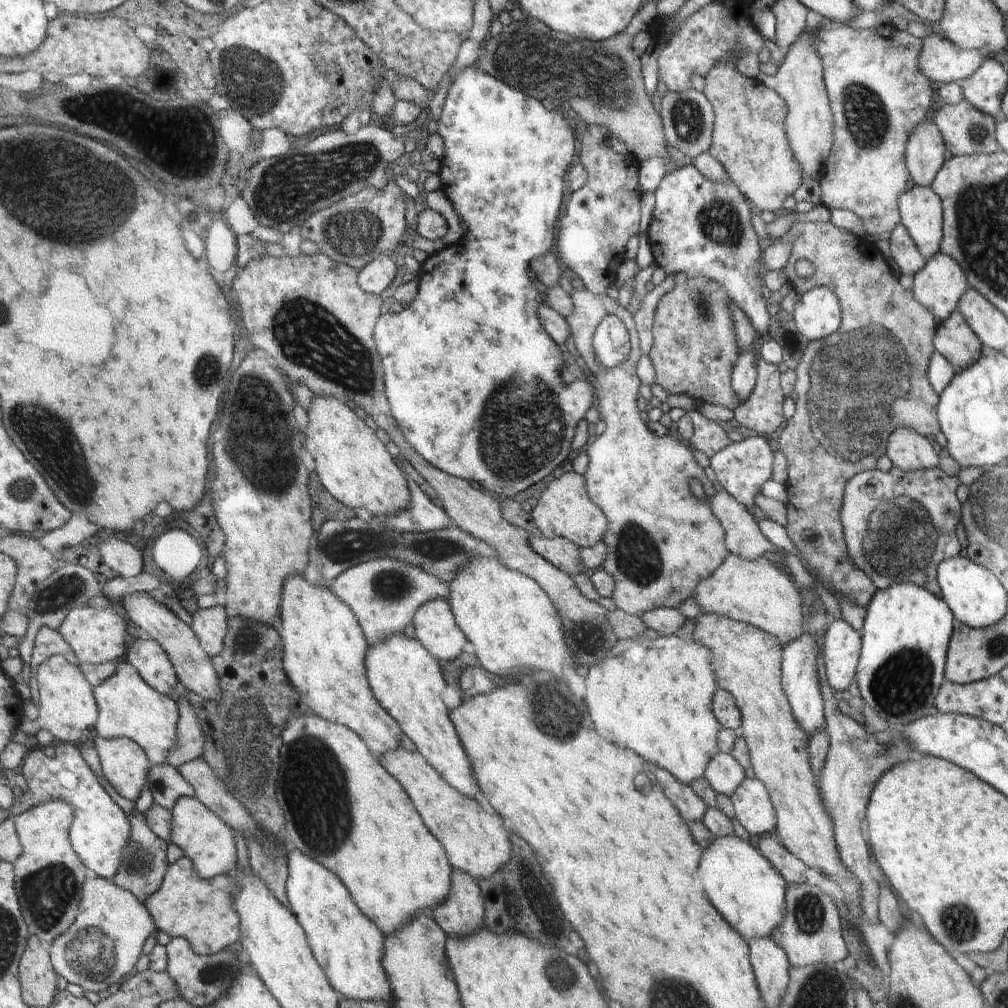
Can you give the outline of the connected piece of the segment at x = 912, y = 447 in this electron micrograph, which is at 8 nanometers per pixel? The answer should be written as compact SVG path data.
M898 428L890 436L889 452L886 452L888 458L894 463L894 466L900 468L903 472L918 472L918 470L930 470L938 466L938 454L932 450L932 444L918 432L910 428Z

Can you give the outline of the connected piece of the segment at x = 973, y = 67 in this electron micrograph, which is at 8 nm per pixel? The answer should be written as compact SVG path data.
M932 30L922 42L918 61L922 72L934 83L961 83L982 66L984 57L978 49L959 48L939 31Z

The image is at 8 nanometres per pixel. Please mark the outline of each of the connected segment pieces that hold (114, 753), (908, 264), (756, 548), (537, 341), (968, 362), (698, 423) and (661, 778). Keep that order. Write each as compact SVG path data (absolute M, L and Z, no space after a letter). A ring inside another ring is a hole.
M96 736L94 747L100 757L105 780L120 796L136 803L152 767L148 754L136 741L128 738Z
M902 224L894 228L890 238L890 254L895 261L897 269L902 274L917 275L928 263L918 252L917 245Z
M718 492L712 510L725 528L725 540L731 554L757 560L766 552L777 552L760 531L757 513L738 504L728 492Z
M472 65L454 74L447 94L438 120L438 134L445 148L438 173L442 181L440 190L451 201L450 204L454 206L460 220L468 224L468 234L463 235L468 236L468 240L464 237L462 242L459 240L437 254L422 258L422 268L418 276L420 288L411 301L412 304L408 306L408 310L402 310L398 314L382 314L378 318L378 332L374 332L374 336L378 336L378 352L382 352L382 364L386 364L386 396L390 396L390 408L394 408L394 420L398 420L398 428L406 432L406 440L410 440L410 444L418 448L417 452L419 454L422 452L420 455L435 468L470 483L478 482L482 488L498 494L499 497L512 499L524 488L527 489L528 486L536 484L540 478L548 476L554 468L558 468L560 462L568 458L576 426L594 404L594 386L590 380L576 380L570 384L562 382L558 374L558 368L562 366L562 352L554 344L553 338L546 334L546 330L542 328L536 316L536 308L541 308L538 304L546 304L546 299L540 298L540 292L534 288L528 276L528 262L542 258L552 246L554 224L556 218L559 218L558 212L564 194L564 174L570 160L574 158L576 140L574 132L570 130L562 114L548 112L536 98L526 96L516 88L510 88L508 84L496 80L494 76L488 76L479 68L472 68Z
M954 311L948 320L939 323L933 345L958 373L976 364L983 352L982 342L958 311Z
M698 408L688 411L686 415L692 420L693 434L687 442L695 451L700 451L709 459L724 448L731 444L726 433L720 430L717 422L708 420L703 414L698 412Z
M656 768L654 778L658 784L662 784L662 788L666 788L666 796L674 800L674 806L680 810L681 817L686 822L702 821L708 806L697 796L691 784L684 784L672 773L660 768Z

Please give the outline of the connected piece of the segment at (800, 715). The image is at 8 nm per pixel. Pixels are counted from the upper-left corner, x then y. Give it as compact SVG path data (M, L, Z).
M804 630L802 636L790 644L781 646L784 649L781 660L781 676L785 686L786 697L793 706L797 720L802 728L812 737L816 732L822 732L825 728L822 692L820 689L820 674L818 674L818 642L816 638Z

